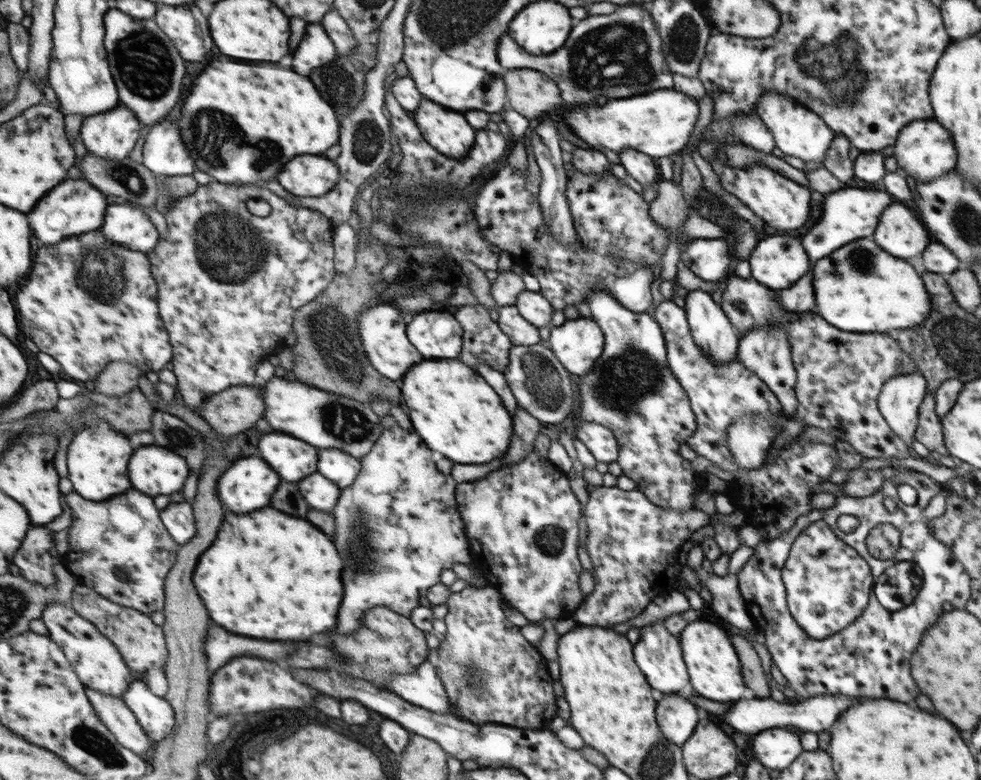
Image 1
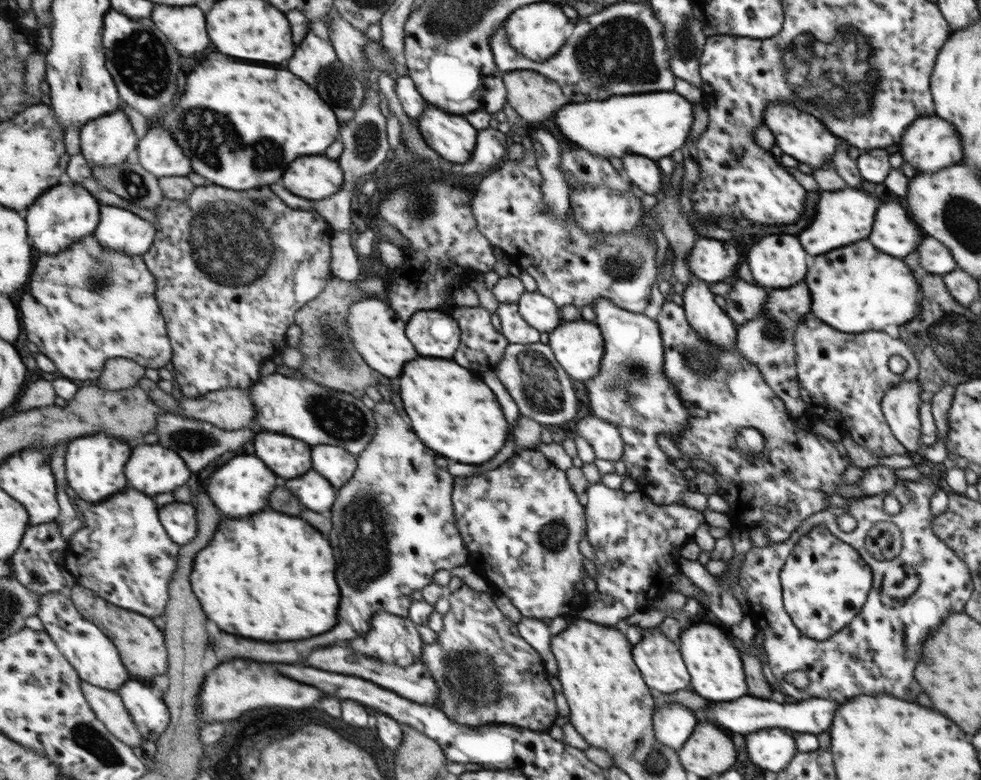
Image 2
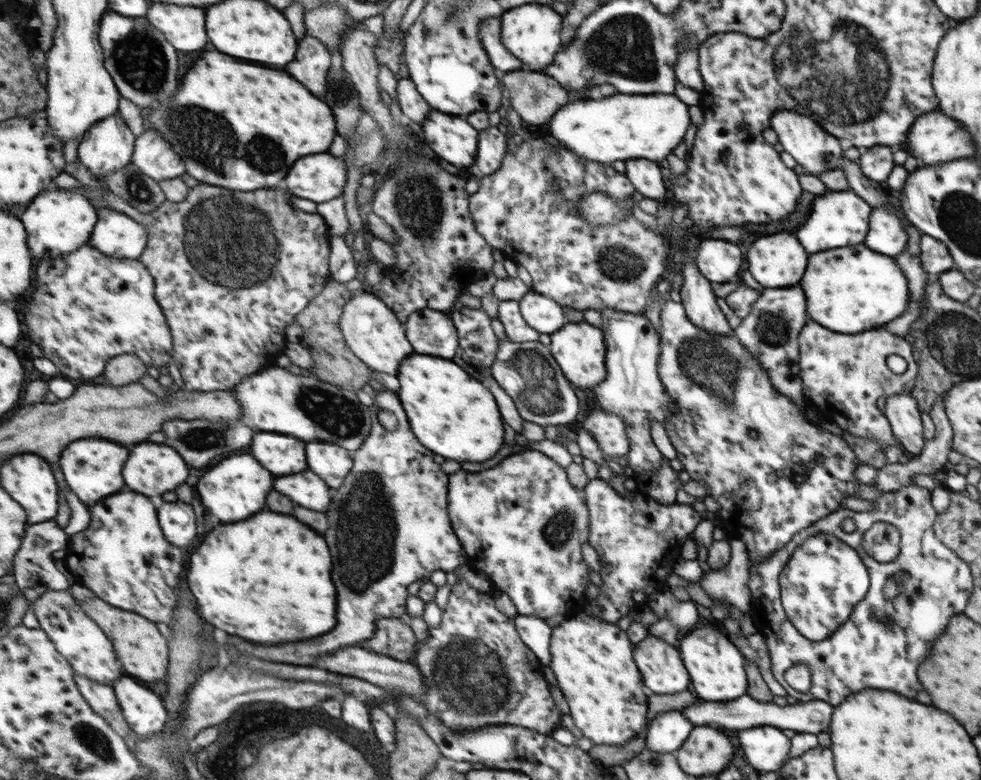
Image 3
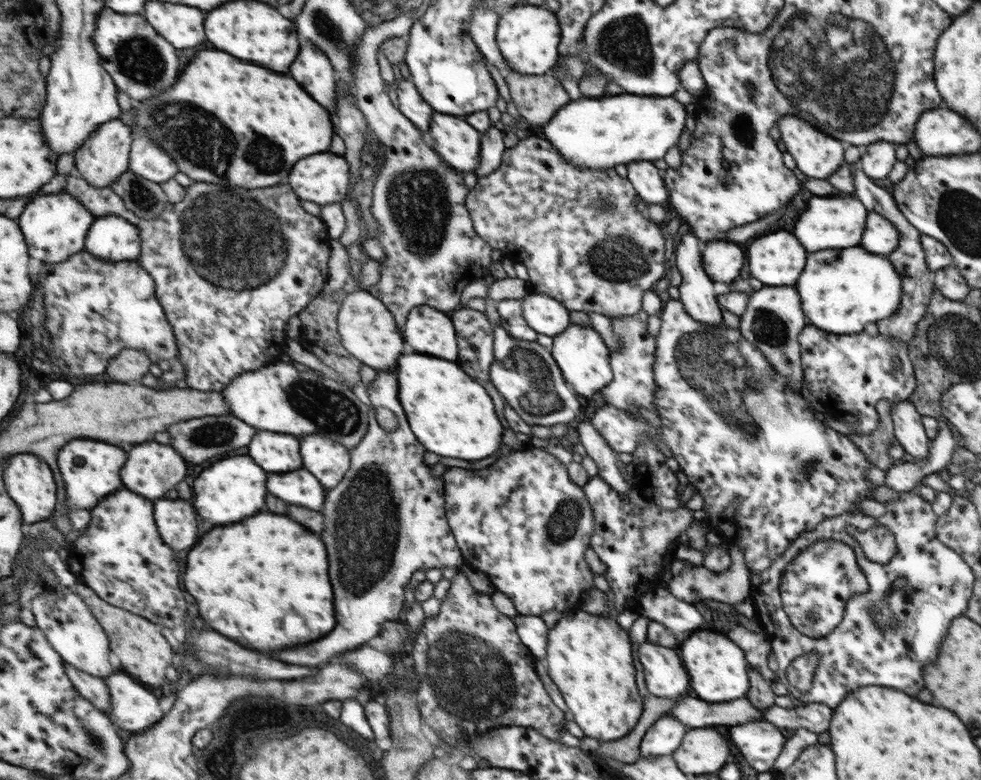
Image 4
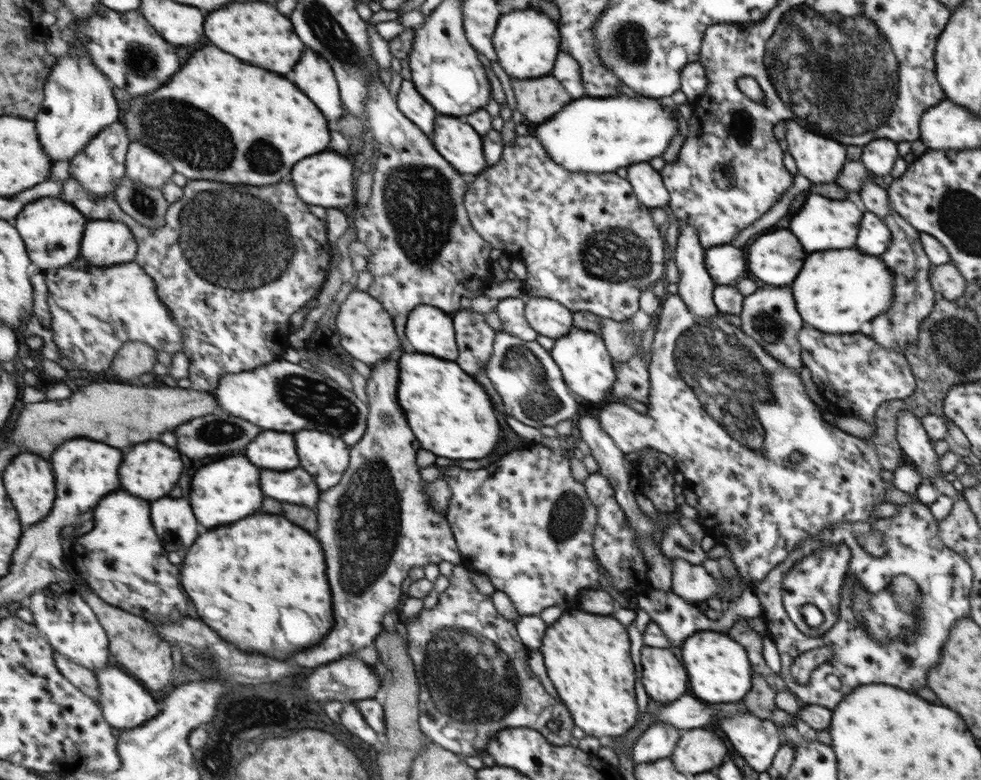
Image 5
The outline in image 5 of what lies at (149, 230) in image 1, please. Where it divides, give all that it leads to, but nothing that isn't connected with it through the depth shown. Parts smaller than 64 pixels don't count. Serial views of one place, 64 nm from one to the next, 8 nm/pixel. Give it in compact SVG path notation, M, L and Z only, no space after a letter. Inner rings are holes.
M89 220L81 256L101 268L131 264L141 246L133 228L121 220Z

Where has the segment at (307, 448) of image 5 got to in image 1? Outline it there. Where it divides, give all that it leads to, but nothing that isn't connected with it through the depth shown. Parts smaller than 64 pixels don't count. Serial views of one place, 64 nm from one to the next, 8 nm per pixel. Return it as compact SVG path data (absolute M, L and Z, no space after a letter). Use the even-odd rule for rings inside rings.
M339 448L321 450L321 468L319 468L319 472L325 478L333 480L337 486L341 486L341 490L345 490L359 476L361 460L349 456L347 452L343 452Z

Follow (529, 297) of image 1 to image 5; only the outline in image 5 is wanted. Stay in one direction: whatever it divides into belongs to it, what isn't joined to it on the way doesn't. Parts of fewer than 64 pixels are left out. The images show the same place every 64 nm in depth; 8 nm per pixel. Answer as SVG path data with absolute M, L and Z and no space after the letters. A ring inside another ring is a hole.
M525 298L525 320L535 334L561 340L573 328L573 314L549 298Z

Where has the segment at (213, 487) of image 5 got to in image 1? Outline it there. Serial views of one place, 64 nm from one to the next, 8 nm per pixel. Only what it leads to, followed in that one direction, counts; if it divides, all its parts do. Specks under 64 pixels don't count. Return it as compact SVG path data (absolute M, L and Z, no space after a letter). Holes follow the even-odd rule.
M241 458L221 478L221 498L233 512L255 512L271 504L279 474L263 458Z

